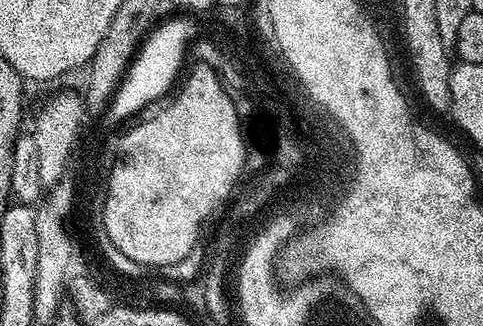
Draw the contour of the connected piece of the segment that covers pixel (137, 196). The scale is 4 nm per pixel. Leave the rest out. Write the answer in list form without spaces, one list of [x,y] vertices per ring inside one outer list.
[[[197,62],[194,69],[188,75],[188,80],[184,84],[179,84],[180,92],[176,95],[176,100],[173,101],[169,107],[161,109],[157,115],[152,115],[144,124],[138,127],[132,127],[124,135],[124,140],[120,143],[121,155],[115,156],[114,162],[111,164],[108,172],[108,188],[104,192],[104,206],[102,208],[102,215],[104,215],[104,223],[102,229],[110,237],[110,240],[126,254],[127,257],[134,261],[152,266],[153,269],[159,269],[166,266],[170,262],[181,261],[182,258],[188,254],[188,247],[191,247],[191,242],[194,234],[196,234],[197,223],[203,219],[205,212],[220,196],[229,194],[237,183],[241,182],[242,176],[246,171],[246,135],[240,132],[242,122],[238,113],[235,111],[234,105],[231,103],[230,97],[227,95],[226,89],[219,76],[216,75],[214,69],[210,69],[209,65]]]

